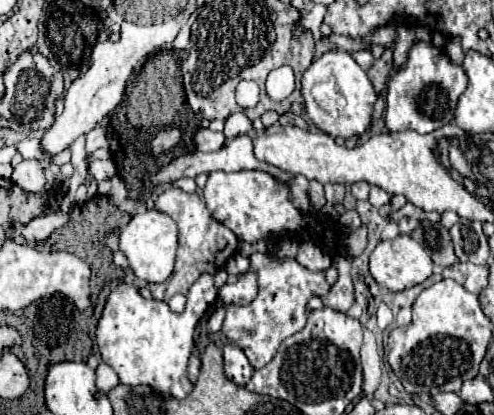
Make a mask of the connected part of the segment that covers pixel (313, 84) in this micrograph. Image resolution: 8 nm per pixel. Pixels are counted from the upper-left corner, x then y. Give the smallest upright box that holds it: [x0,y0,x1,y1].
[302,51,378,137]

